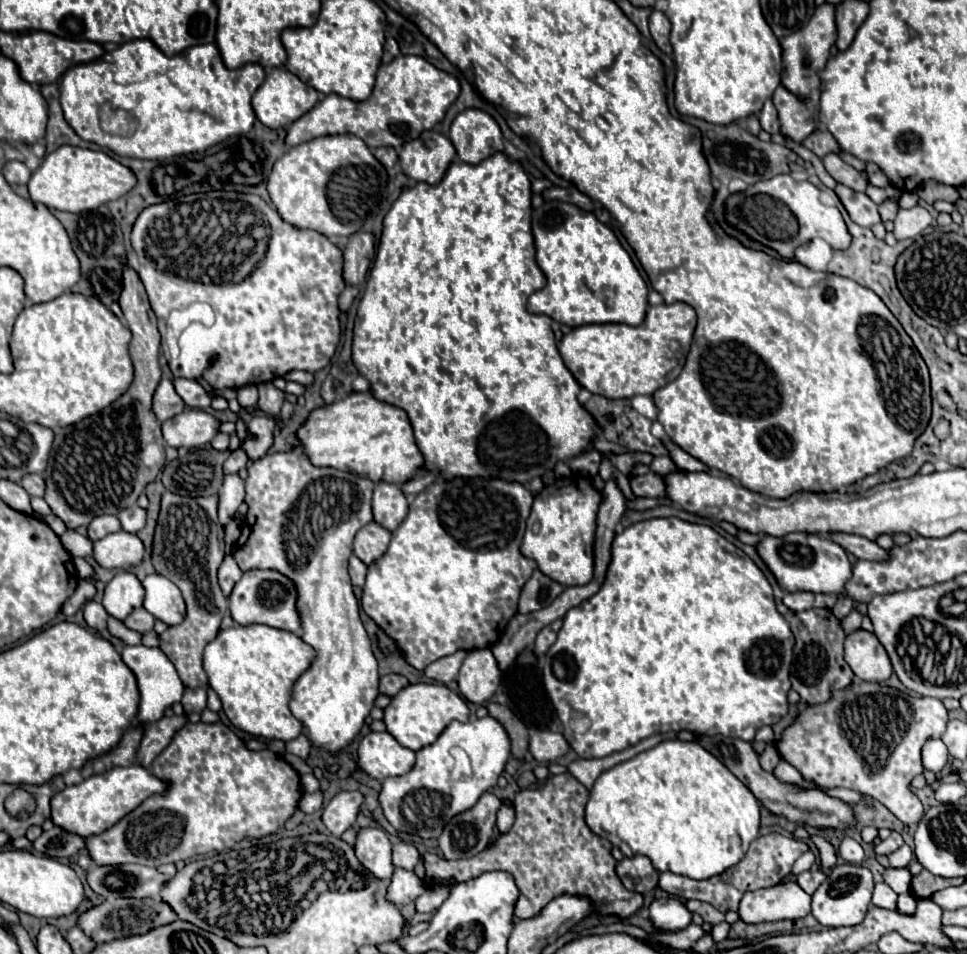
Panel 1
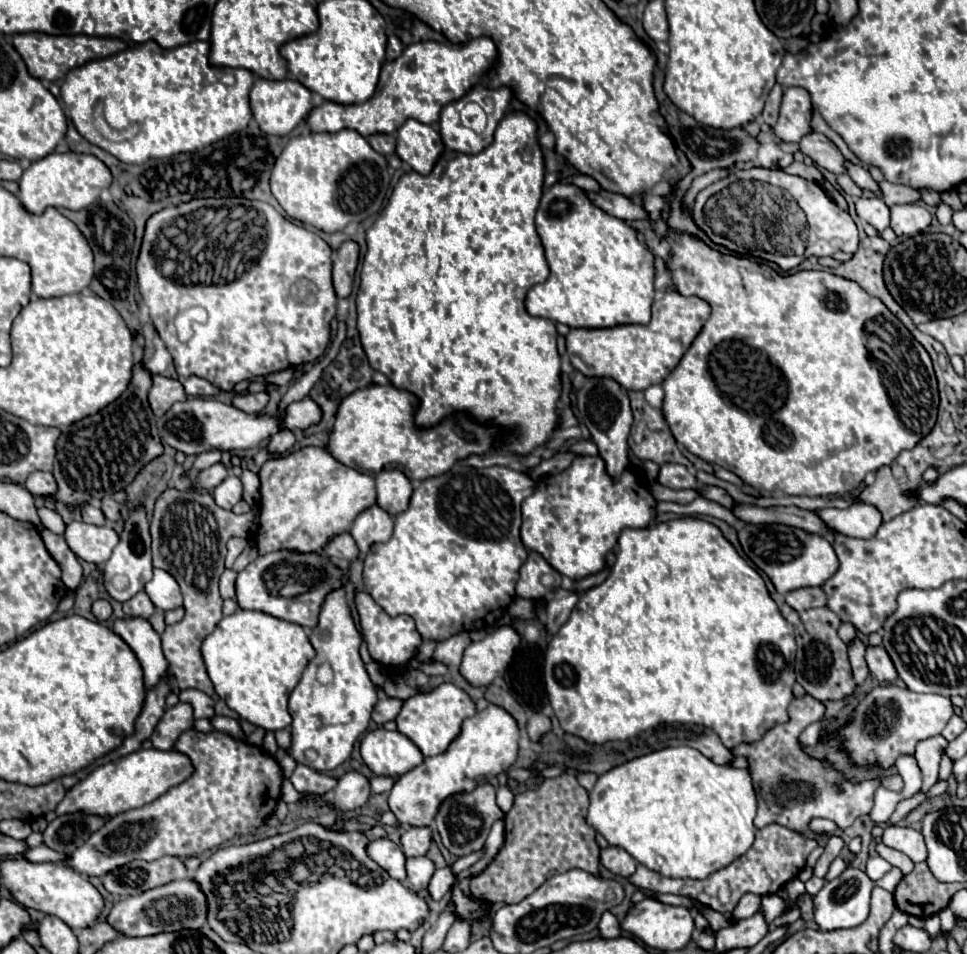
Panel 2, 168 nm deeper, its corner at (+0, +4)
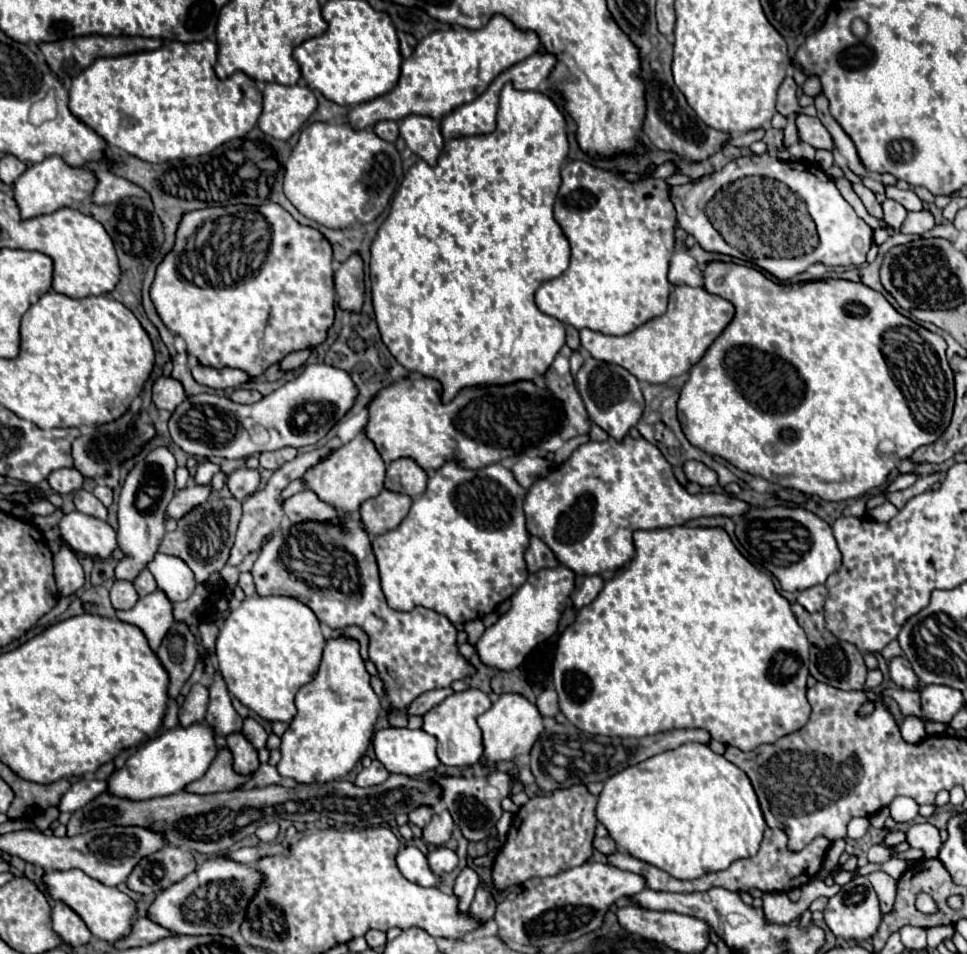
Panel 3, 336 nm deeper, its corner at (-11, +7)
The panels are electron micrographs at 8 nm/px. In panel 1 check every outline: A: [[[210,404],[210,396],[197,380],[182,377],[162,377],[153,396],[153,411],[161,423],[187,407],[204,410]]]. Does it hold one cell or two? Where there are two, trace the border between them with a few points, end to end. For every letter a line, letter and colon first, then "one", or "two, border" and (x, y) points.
A: two, border (172, 378), (171, 384), (177, 395), (187, 406)

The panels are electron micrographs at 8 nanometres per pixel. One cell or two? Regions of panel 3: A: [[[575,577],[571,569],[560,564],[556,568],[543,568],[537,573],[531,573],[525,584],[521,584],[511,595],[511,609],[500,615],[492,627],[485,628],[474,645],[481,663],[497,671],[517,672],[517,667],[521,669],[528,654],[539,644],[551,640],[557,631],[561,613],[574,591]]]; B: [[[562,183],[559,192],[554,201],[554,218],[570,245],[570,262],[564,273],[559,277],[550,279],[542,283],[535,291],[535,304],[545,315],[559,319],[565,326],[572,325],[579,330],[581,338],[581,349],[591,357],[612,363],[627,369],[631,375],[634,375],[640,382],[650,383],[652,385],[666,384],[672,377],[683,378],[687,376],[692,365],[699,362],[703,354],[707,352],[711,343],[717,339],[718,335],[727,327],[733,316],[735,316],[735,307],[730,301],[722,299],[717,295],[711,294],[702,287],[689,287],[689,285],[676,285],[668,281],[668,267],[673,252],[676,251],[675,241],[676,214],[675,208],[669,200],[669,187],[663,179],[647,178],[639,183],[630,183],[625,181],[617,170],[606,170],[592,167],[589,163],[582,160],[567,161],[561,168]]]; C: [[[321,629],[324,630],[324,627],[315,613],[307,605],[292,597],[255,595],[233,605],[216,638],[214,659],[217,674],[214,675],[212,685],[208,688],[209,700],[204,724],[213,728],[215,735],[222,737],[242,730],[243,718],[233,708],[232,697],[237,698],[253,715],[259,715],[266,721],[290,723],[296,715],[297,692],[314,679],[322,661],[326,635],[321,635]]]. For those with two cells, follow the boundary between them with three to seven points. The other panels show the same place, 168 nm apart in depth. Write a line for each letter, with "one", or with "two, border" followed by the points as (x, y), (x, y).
A: one
B: two, border (673, 287), (664, 311), (629, 332), (614, 335), (586, 327), (579, 330)
C: two, border (217, 672), (224, 681), (227, 691), (232, 696)

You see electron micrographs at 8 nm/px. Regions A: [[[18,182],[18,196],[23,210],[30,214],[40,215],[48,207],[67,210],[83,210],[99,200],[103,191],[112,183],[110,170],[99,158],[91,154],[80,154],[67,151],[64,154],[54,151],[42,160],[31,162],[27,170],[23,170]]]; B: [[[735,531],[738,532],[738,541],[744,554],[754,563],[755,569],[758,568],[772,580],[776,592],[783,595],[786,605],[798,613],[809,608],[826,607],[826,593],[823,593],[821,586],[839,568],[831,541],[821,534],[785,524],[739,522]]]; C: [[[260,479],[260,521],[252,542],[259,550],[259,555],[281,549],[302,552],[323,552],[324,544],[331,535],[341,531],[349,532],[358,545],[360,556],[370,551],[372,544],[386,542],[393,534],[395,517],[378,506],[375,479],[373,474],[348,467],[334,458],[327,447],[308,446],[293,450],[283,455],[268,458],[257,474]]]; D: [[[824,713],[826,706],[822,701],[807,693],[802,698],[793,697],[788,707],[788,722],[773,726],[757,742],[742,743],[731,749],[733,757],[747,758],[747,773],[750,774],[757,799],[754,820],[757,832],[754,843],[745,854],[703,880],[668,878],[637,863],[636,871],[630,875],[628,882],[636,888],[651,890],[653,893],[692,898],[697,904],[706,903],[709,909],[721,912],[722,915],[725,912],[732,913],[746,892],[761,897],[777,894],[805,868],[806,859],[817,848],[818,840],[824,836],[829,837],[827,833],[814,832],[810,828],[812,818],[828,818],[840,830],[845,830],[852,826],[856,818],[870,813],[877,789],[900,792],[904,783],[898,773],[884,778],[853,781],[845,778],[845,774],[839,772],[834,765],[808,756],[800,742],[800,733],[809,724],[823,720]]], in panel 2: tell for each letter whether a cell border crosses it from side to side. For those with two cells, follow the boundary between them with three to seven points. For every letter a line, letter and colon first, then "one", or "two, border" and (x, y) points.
A: one
B: two, border (820, 587), (797, 587), (783, 595)
C: two, border (376, 504), (373, 503), (366, 507), (353, 520), (349, 531)
D: two, border (757, 829), (768, 823), (775, 822), (799, 833), (803, 837), (812, 838), (817, 841)

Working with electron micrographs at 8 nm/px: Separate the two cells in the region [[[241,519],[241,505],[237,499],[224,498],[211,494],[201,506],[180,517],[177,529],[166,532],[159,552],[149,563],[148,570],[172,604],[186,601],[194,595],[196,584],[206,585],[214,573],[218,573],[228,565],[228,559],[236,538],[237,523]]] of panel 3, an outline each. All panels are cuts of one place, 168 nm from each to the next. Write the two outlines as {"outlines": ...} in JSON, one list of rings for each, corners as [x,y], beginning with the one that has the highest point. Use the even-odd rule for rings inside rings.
{"outlines":[[[[211,494],[201,506],[194,507],[192,511],[188,511],[176,520],[177,529],[166,532],[159,552],[179,557],[193,571],[196,584],[206,585],[214,573],[220,572],[228,565],[239,519],[241,519],[241,505],[237,505],[237,499]]],[[[158,552],[149,563],[148,570],[172,604],[186,601],[194,595],[196,579],[186,563],[173,555]]]]}

